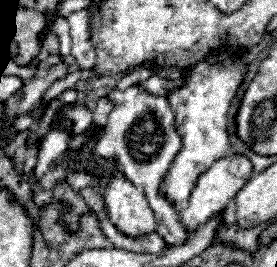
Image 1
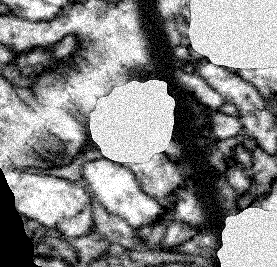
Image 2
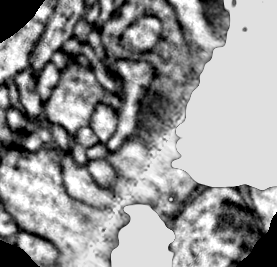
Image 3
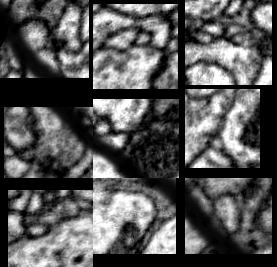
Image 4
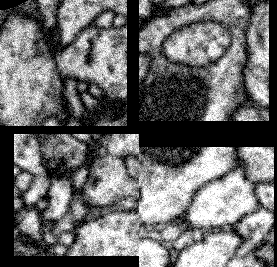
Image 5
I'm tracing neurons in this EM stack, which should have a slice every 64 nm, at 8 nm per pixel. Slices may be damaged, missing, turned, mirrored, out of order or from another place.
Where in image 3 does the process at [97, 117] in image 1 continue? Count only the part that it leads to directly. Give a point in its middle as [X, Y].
[86, 137]

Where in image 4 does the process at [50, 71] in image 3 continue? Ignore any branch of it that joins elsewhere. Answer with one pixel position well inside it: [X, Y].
[124, 39]

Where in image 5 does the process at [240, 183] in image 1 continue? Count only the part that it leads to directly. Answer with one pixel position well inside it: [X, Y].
[219, 205]

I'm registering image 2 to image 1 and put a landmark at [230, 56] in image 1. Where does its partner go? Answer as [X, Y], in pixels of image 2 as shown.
[43, 76]

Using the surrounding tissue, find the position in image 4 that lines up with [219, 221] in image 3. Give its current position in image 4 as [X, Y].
[115, 220]

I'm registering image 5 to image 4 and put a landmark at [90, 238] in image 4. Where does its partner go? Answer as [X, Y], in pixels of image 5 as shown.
[106, 246]

